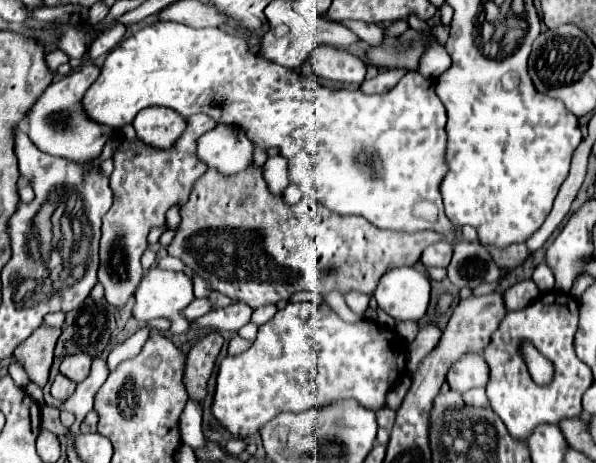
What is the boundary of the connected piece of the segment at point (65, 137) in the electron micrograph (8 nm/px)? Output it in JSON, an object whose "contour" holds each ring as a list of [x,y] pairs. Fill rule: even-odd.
{"contour":[[[81,66],[79,70],[73,70],[69,76],[53,82],[41,94],[39,102],[27,114],[27,134],[31,142],[39,146],[39,150],[53,156],[71,158],[75,162],[83,162],[99,156],[103,144],[119,134],[119,130],[107,130],[105,126],[95,126],[95,122],[83,118],[83,110],[79,110],[79,98],[83,98],[85,90],[95,82],[97,76],[99,76],[97,66]]]}

